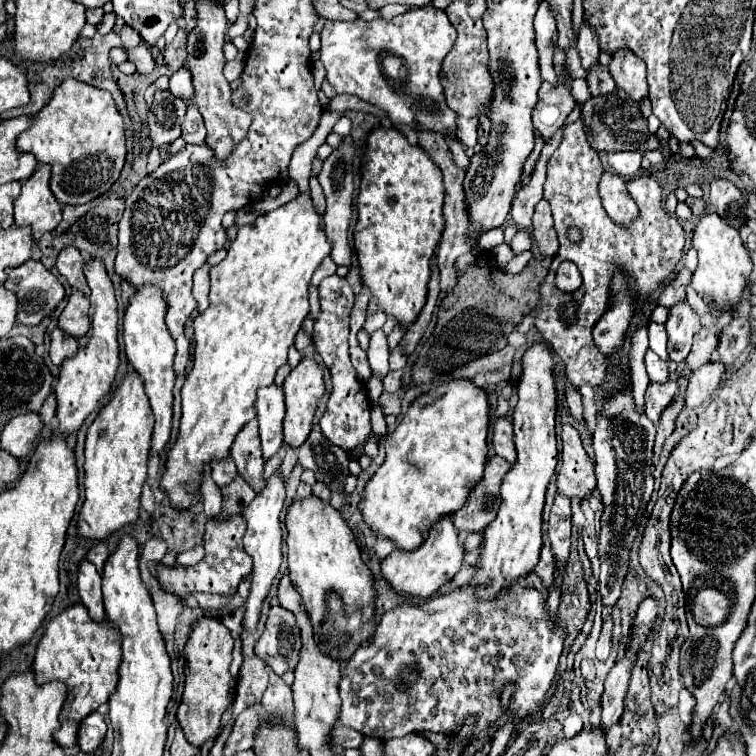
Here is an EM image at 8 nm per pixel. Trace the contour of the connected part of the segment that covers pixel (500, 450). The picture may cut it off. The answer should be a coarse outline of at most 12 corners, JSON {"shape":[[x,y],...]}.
{"shape":[[509,419],[493,425],[495,453],[515,463],[513,425]]}

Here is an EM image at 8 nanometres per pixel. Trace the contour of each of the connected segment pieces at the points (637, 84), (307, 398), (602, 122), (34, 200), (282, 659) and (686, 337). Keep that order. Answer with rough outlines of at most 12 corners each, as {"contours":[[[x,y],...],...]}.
{"contours":[[[629,49],[613,53],[609,71],[637,103],[647,95],[647,73]],[[315,357],[301,359],[285,379],[283,437],[299,447],[309,437],[325,395]],[[617,89],[583,103],[597,151],[655,151],[661,141]],[[39,165],[15,199],[15,225],[37,241],[61,223],[49,189],[51,167]],[[269,609],[255,645],[277,675],[297,667],[301,629],[291,611]],[[687,299],[669,309],[669,359],[685,361],[701,319]]]}

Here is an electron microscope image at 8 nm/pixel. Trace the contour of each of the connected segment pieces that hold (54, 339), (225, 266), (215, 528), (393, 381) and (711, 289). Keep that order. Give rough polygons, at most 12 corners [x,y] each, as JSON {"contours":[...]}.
{"contours":[[[53,329],[49,357],[59,367],[73,357],[79,341]],[[301,193],[243,225],[193,319],[161,487],[201,497],[331,253]],[[243,517],[209,519],[205,557],[157,563],[165,593],[235,595],[251,573]],[[389,371],[383,383],[387,393],[401,389],[401,371]],[[717,213],[699,219],[693,289],[735,313],[751,259]]]}

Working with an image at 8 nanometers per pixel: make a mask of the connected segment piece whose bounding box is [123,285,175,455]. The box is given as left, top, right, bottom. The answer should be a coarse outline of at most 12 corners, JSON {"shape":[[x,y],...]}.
{"shape":[[157,287],[125,309],[123,343],[145,383],[155,429],[151,455],[169,441],[175,341]]}

